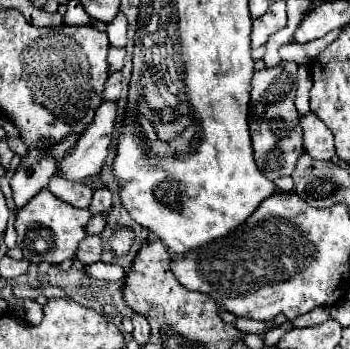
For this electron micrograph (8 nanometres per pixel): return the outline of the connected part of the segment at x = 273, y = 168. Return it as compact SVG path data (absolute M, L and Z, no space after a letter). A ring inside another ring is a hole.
M282 61L276 67L264 67L262 71L256 71L252 77L252 117L250 117L250 137L252 137L252 151L254 161L258 169L270 179L276 181L282 175L292 175L298 157L302 151L302 127L300 127L300 115L294 107L294 79L296 79L298 63L294 61ZM260 107L262 111L256 113L254 109Z

